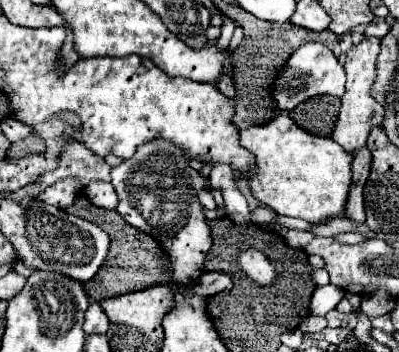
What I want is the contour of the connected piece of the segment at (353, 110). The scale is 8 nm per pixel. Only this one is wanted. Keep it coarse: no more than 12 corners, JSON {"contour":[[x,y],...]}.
{"contour":[[379,38],[345,54],[347,92],[331,138],[349,154],[365,146],[383,106],[371,98]]}

